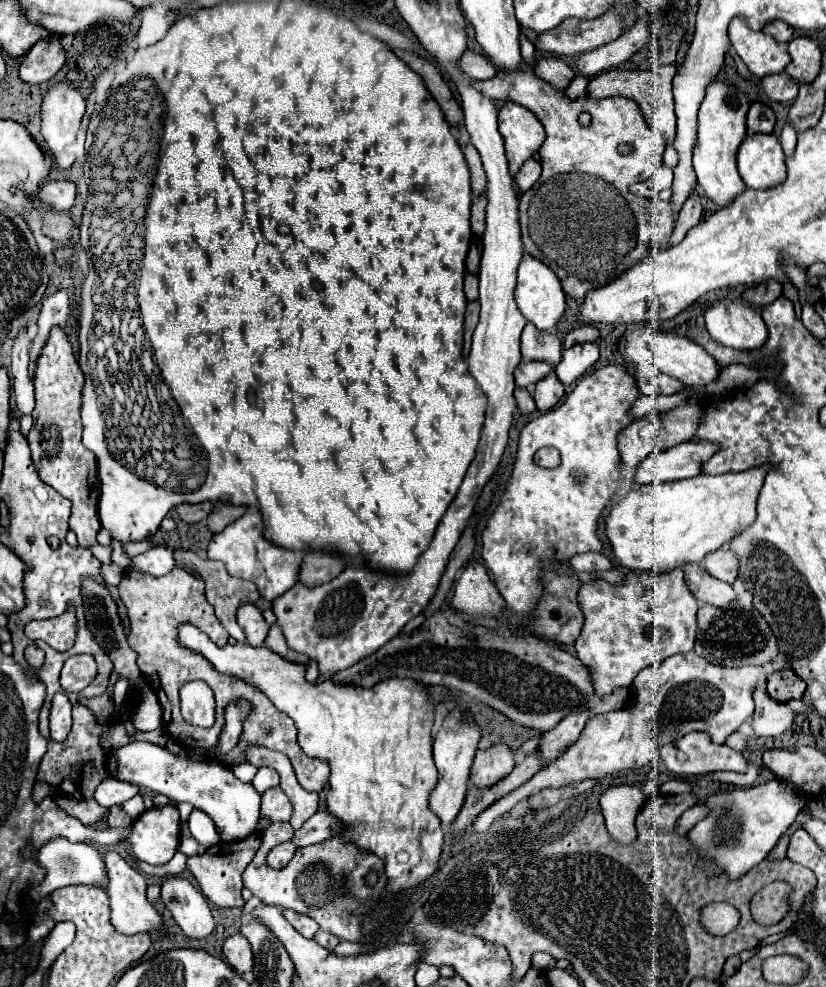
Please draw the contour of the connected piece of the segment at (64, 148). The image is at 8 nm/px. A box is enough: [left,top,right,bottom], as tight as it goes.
[42,80,86,170]

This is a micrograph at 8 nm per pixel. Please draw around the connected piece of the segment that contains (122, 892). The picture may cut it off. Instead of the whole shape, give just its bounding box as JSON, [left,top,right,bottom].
[104,852,166,938]

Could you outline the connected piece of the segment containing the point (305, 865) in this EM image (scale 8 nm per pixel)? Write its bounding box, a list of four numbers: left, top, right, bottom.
[244,821,384,942]

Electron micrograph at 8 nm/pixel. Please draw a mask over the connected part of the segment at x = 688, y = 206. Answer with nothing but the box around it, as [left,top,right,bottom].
[668,198,702,246]

